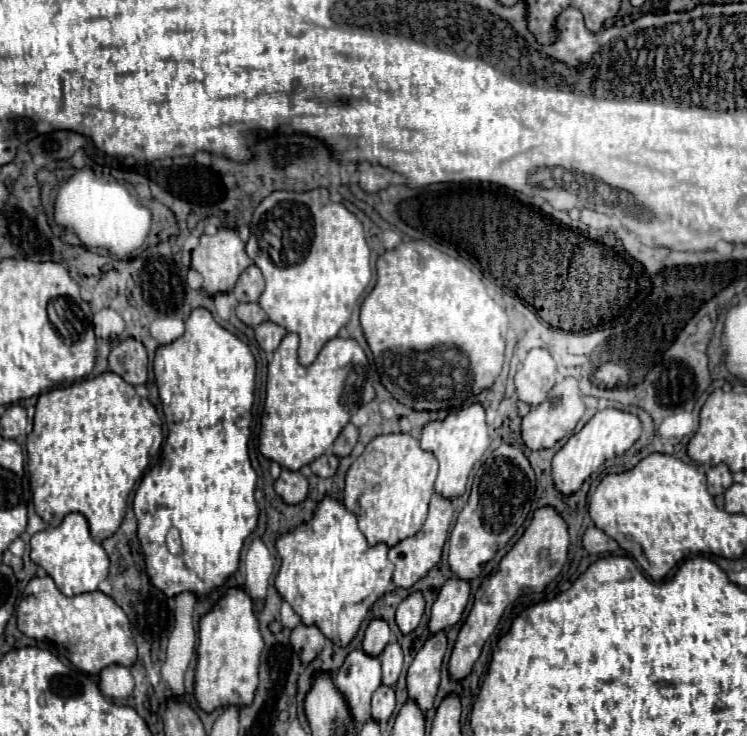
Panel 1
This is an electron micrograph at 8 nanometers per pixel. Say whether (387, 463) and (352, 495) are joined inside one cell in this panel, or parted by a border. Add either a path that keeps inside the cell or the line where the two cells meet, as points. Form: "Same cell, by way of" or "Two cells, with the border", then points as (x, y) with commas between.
Same cell, by way of (386, 471), (378, 479)

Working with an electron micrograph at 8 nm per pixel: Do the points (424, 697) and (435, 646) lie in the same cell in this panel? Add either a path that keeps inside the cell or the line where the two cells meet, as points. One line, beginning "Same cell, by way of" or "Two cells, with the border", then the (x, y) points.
Same cell, by way of (422, 692), (425, 675)

